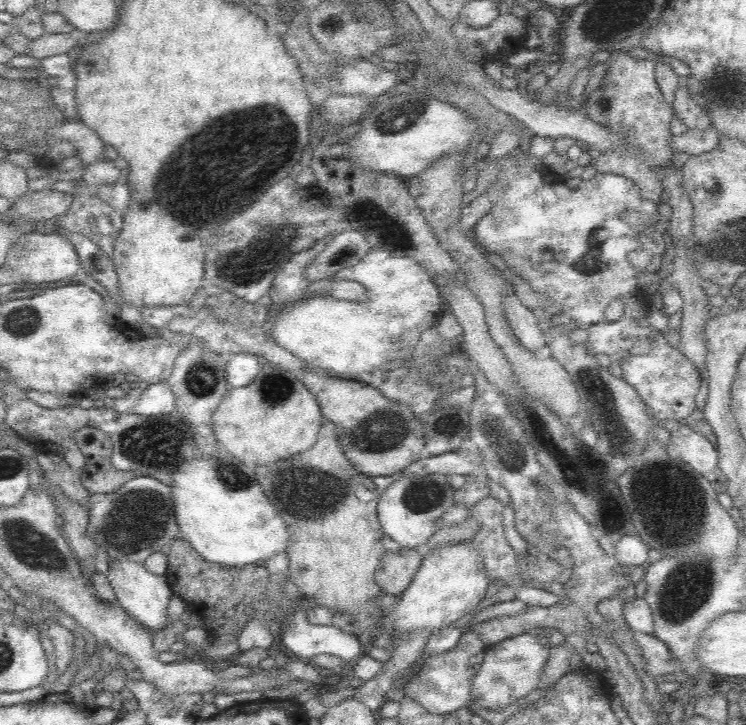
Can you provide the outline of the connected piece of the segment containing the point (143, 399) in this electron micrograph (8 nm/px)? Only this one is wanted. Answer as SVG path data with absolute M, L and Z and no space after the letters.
M167 382L143 386L139 399L131 408L132 413L148 418L160 418L174 410L177 410L175 396Z

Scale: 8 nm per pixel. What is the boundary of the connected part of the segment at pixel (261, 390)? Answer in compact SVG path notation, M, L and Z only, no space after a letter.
M264 362L250 384L228 388L212 420L213 432L222 451L238 460L270 464L308 450L316 442L323 417L318 399L298 378L300 376L294 376L282 365Z

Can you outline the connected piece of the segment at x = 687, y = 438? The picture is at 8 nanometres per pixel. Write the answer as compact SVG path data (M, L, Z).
M690 421L682 424L680 430L671 432L668 457L688 464L695 472L706 477L718 495L727 493L727 480L718 468L716 448Z

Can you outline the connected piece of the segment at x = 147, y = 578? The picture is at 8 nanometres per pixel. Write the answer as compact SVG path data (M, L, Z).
M116 562L109 566L106 574L110 585L114 589L117 602L135 621L150 632L162 630L170 623L167 617L168 602L172 598L173 590L164 575L158 576L146 570L144 564L134 562Z

